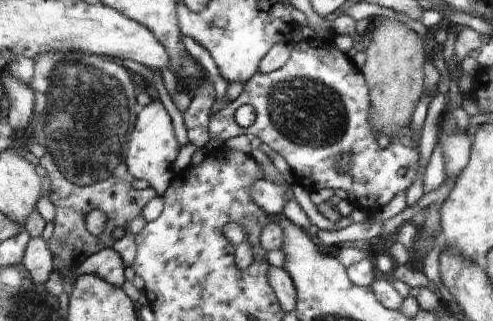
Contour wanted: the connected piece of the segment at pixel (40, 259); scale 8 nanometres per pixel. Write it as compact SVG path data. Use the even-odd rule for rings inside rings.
M42 237L32 238L28 249L26 249L24 264L38 285L45 285L50 279L50 275L57 271L54 268L54 256L55 253L50 249L48 241Z

